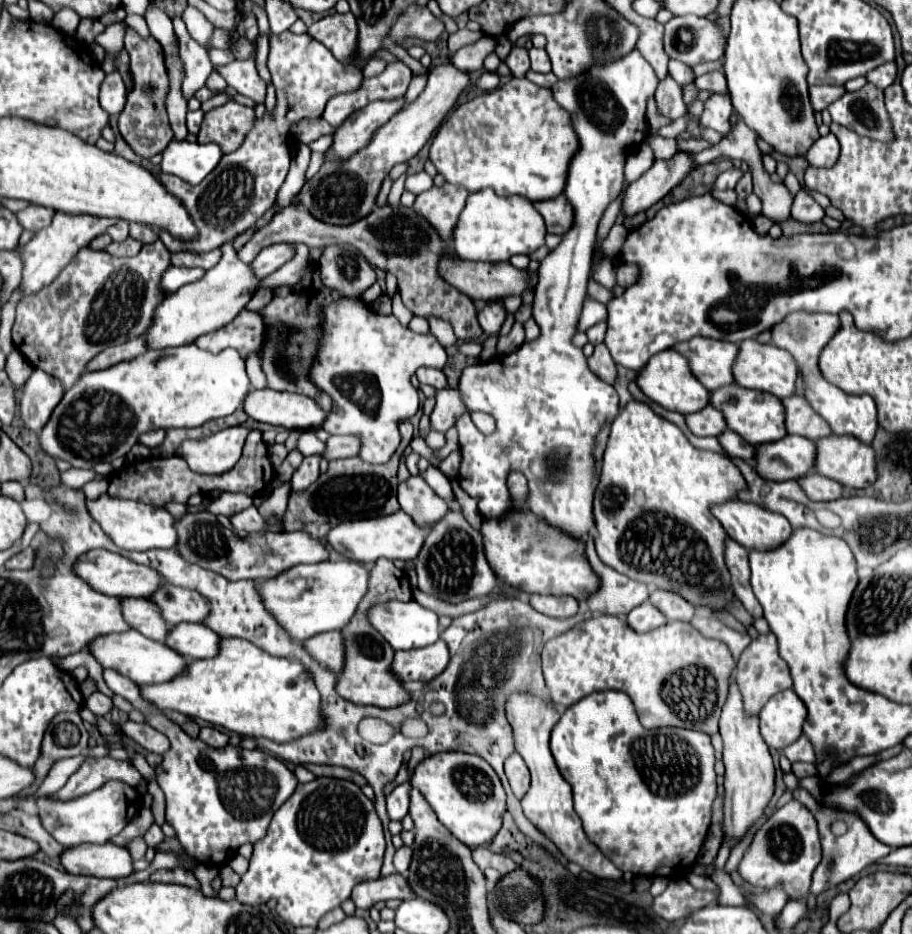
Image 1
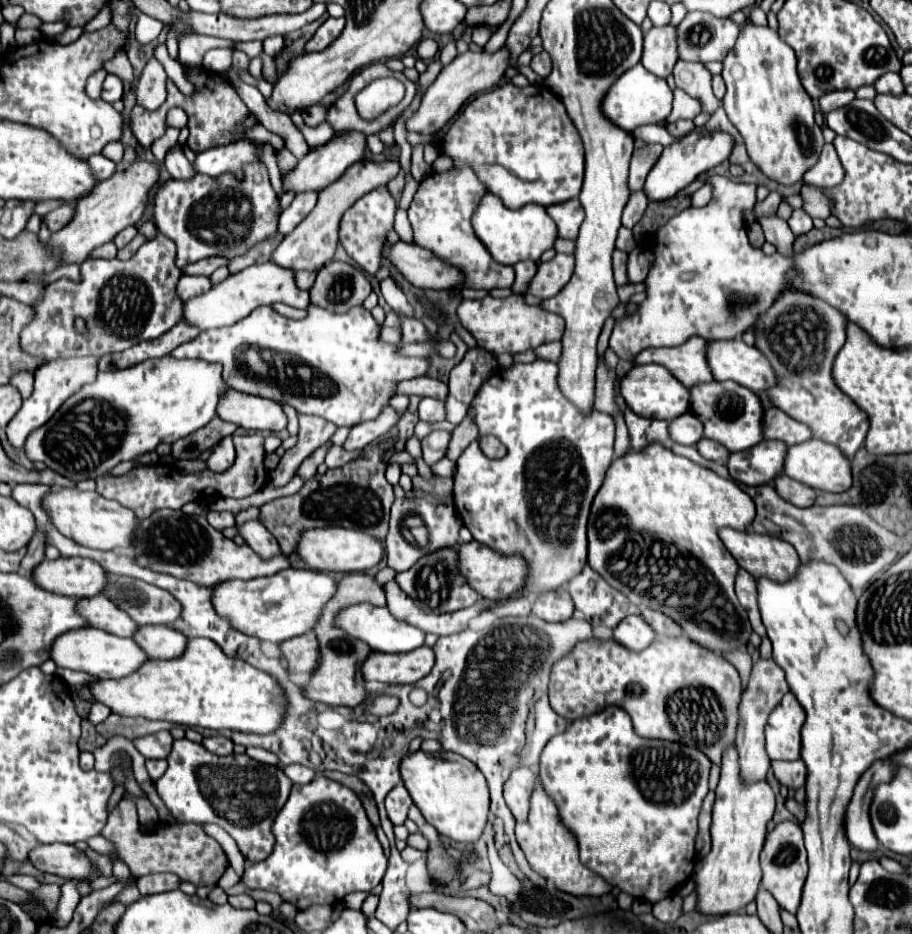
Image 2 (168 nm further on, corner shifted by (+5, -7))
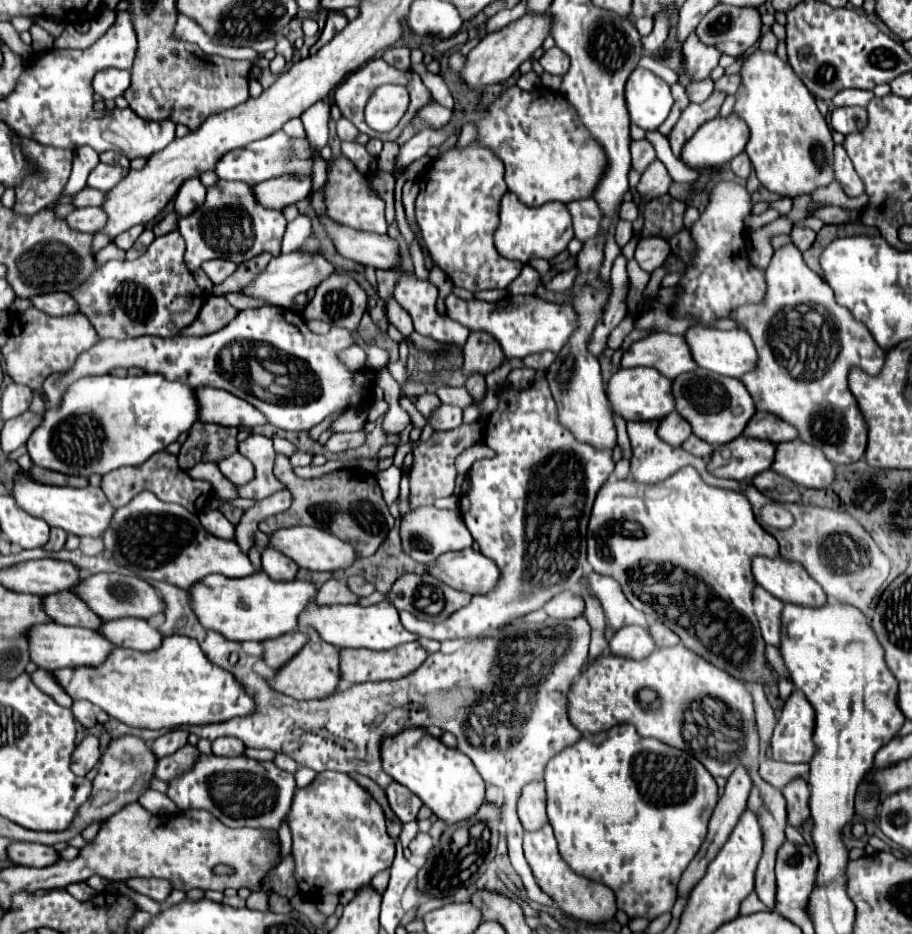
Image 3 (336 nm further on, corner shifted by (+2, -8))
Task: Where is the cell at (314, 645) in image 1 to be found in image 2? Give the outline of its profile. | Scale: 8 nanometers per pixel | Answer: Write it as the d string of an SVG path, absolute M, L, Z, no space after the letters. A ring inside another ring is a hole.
M305 633L303 637L295 637L291 641L283 641L279 645L289 673L311 673L319 661L319 643L315 633Z

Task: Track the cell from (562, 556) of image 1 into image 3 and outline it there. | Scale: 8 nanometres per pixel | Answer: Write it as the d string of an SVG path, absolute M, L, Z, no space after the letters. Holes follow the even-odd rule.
M472 548L438 556L430 572L438 574L448 586L466 590L468 594L488 594L500 580L498 566Z

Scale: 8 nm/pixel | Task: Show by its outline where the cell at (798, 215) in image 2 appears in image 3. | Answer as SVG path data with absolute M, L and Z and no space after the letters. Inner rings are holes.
M794 226L792 232L790 232L790 238L792 238L792 242L804 252L804 250L808 250L808 248L812 246L812 242L814 242L814 238L816 238L816 232L810 230L810 228Z

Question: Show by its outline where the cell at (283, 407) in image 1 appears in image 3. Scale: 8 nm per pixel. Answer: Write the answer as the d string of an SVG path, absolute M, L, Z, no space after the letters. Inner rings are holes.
M198 388L198 402L202 406L202 422L220 426L256 428L268 424L266 416L250 402L218 388Z

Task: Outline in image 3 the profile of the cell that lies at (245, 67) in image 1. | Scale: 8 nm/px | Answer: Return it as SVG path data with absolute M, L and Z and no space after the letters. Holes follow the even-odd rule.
M294 118L290 122L286 122L282 126L282 130L290 136L290 138L306 138L306 132L304 132L304 126L302 126L302 120L300 118Z

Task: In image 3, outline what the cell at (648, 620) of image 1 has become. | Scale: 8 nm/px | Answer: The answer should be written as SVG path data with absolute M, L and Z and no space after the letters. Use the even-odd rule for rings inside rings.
M624 626L610 640L610 650L616 656L626 656L634 660L646 658L654 648L656 644L650 632L642 626Z

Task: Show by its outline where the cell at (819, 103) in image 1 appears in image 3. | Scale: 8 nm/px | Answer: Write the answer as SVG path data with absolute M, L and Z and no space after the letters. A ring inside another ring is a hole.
M842 90L832 98L832 104L836 108L842 108L842 106L866 106L872 96L874 94L868 92L868 90Z

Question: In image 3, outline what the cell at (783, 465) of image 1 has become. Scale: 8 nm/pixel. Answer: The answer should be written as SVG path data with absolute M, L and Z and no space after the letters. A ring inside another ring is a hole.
M740 436L734 442L718 448L710 472L720 478L750 480L756 474L768 470L774 462L776 446L772 442L760 442L756 438Z

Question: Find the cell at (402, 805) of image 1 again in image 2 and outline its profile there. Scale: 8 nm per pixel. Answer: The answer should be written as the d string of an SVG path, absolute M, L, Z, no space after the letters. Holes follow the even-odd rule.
M403 785L393 787L385 797L385 809L387 809L387 815L389 815L393 825L403 825L405 823L407 811L409 811L411 805L413 805L413 801L409 797L409 791Z

